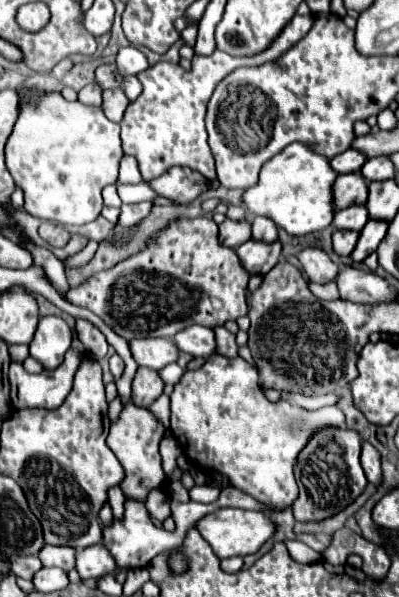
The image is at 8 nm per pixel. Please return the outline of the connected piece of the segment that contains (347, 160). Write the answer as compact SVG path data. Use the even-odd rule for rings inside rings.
M347 149L331 159L331 169L339 175L343 173L357 173L367 159L361 153L355 153L355 149Z

